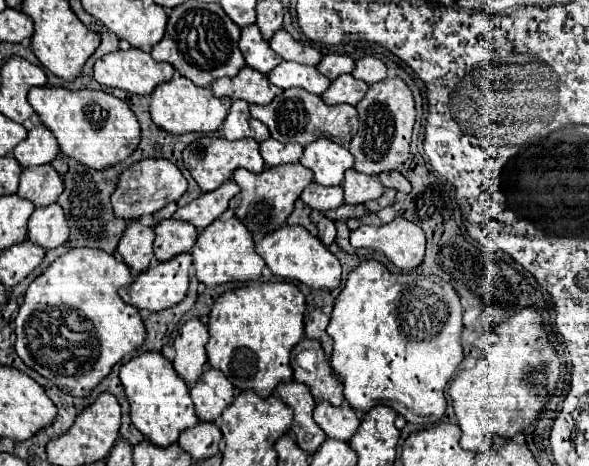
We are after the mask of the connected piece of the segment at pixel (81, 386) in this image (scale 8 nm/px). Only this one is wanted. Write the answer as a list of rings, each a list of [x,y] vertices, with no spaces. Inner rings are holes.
[[[70,248],[30,284],[16,316],[16,354],[28,368],[34,368],[68,394],[78,398],[90,396],[90,390],[94,390],[126,354],[140,348],[146,340],[146,328],[138,310],[122,302],[118,294],[118,290],[130,286],[132,280],[130,268],[112,254],[94,248]]]

